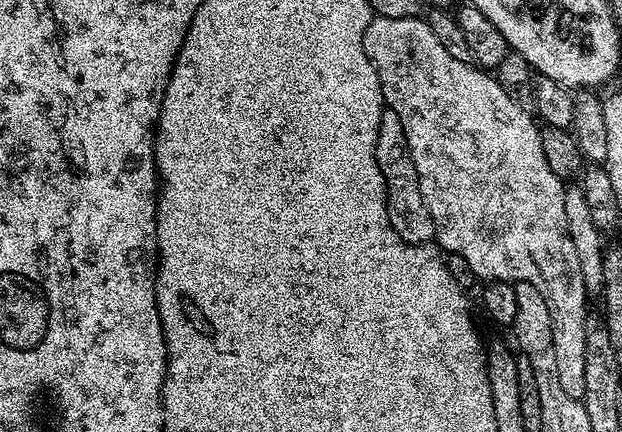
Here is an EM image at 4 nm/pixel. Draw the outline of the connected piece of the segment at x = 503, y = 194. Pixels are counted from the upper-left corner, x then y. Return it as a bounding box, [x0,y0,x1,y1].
[364,16,590,398]

